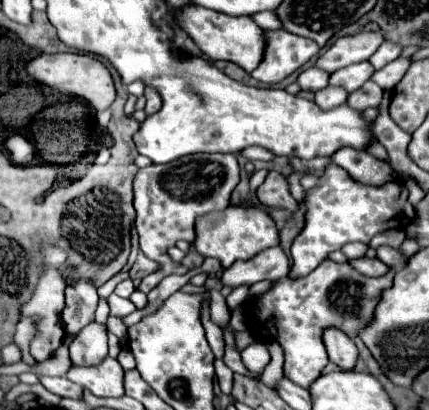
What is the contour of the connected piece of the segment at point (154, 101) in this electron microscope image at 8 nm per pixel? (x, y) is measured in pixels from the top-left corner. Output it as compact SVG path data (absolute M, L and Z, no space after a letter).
M146 89L146 91L144 91L144 97L148 99L148 103L146 103L146 113L148 113L148 115L156 113L156 111L160 109L160 105L162 105L160 93L156 93L156 89Z

